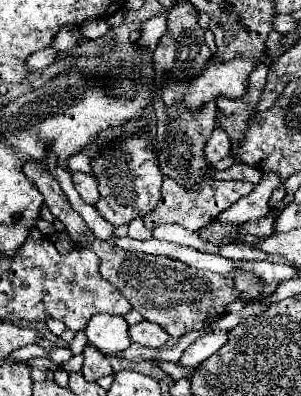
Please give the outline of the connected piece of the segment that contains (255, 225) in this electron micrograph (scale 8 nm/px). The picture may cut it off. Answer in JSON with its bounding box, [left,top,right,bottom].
[243,216,275,240]

